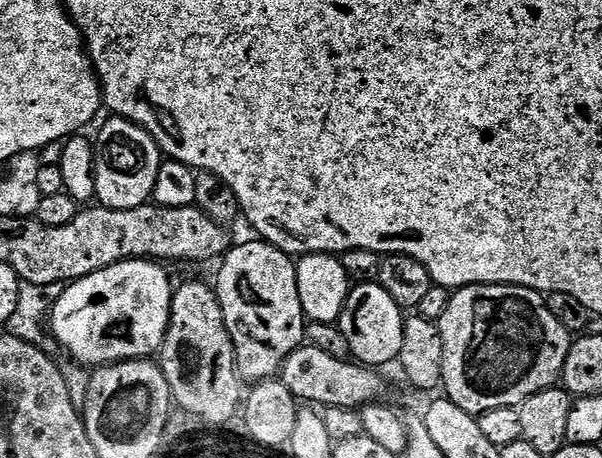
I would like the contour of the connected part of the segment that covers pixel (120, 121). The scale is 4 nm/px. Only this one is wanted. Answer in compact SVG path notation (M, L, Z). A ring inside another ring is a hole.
M112 115L99 128L95 145L95 200L104 208L133 210L148 203L154 194L158 172L165 157L155 141L133 121Z

